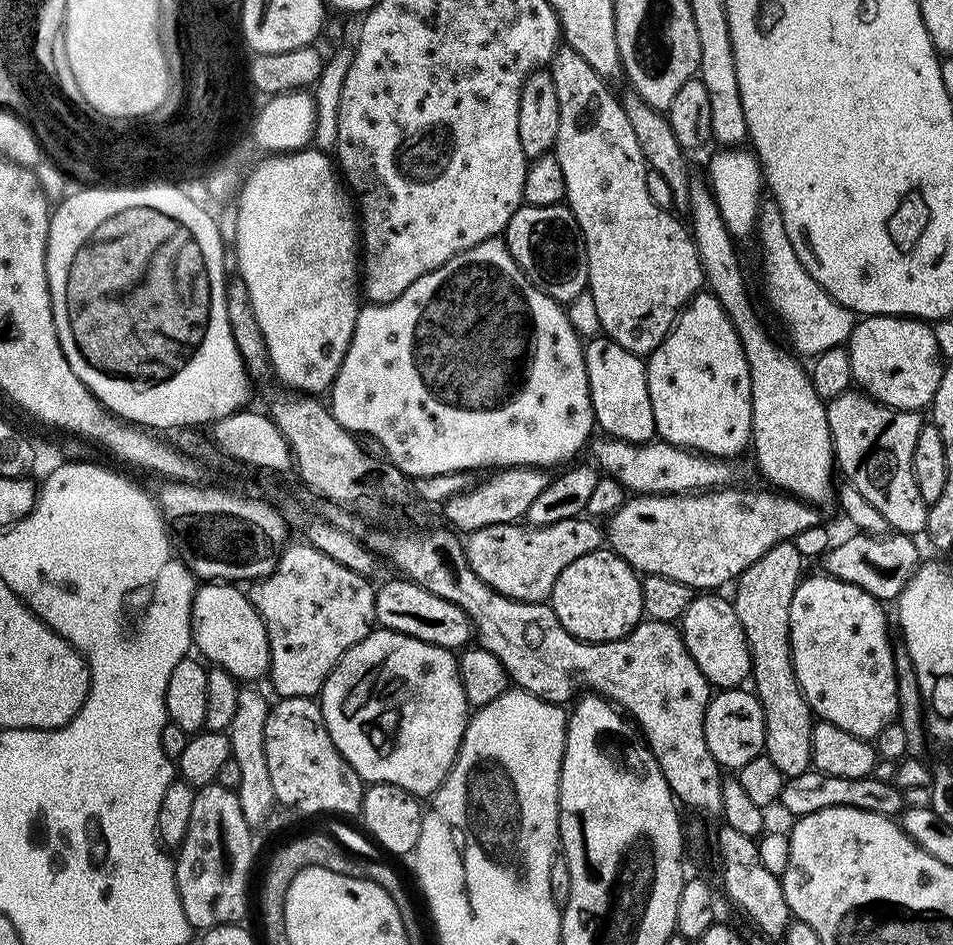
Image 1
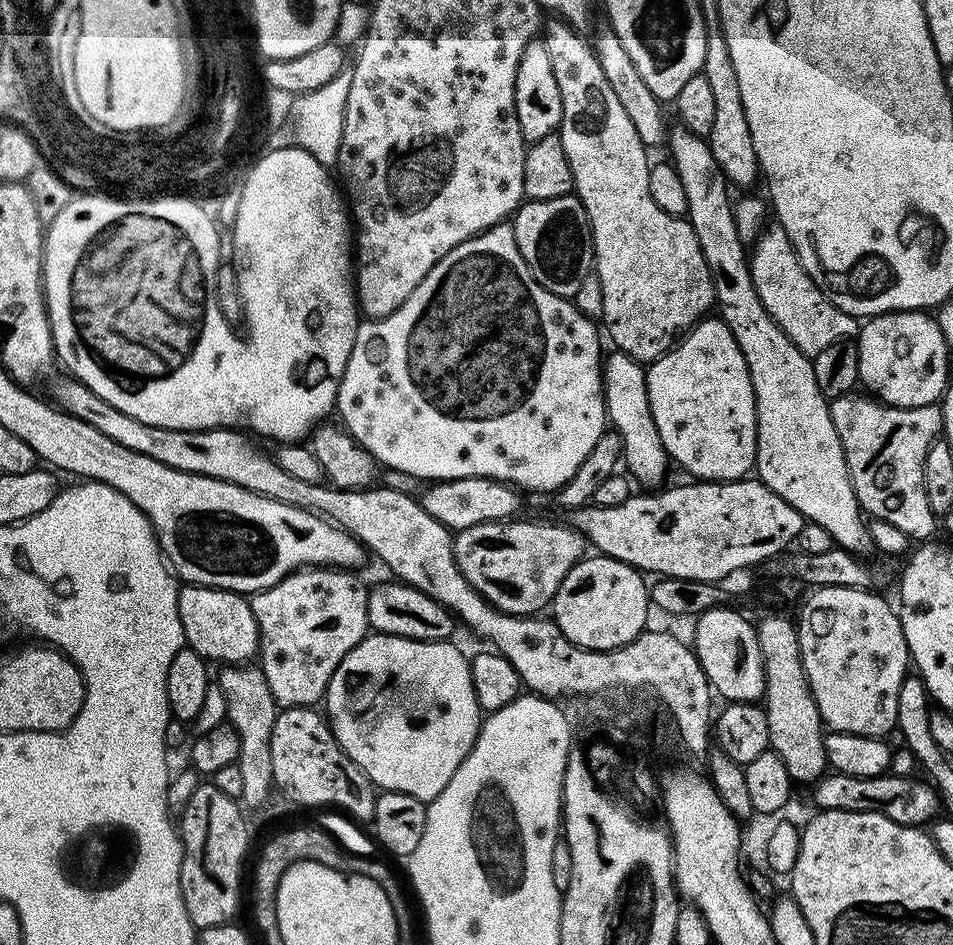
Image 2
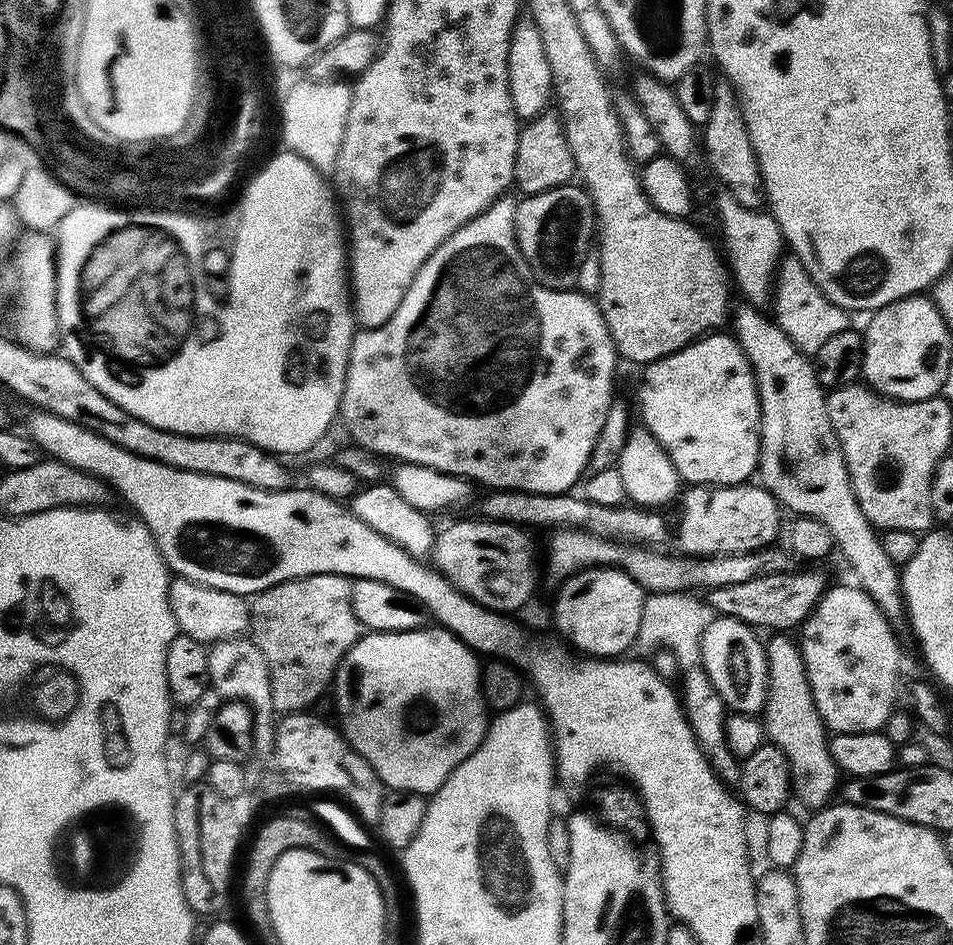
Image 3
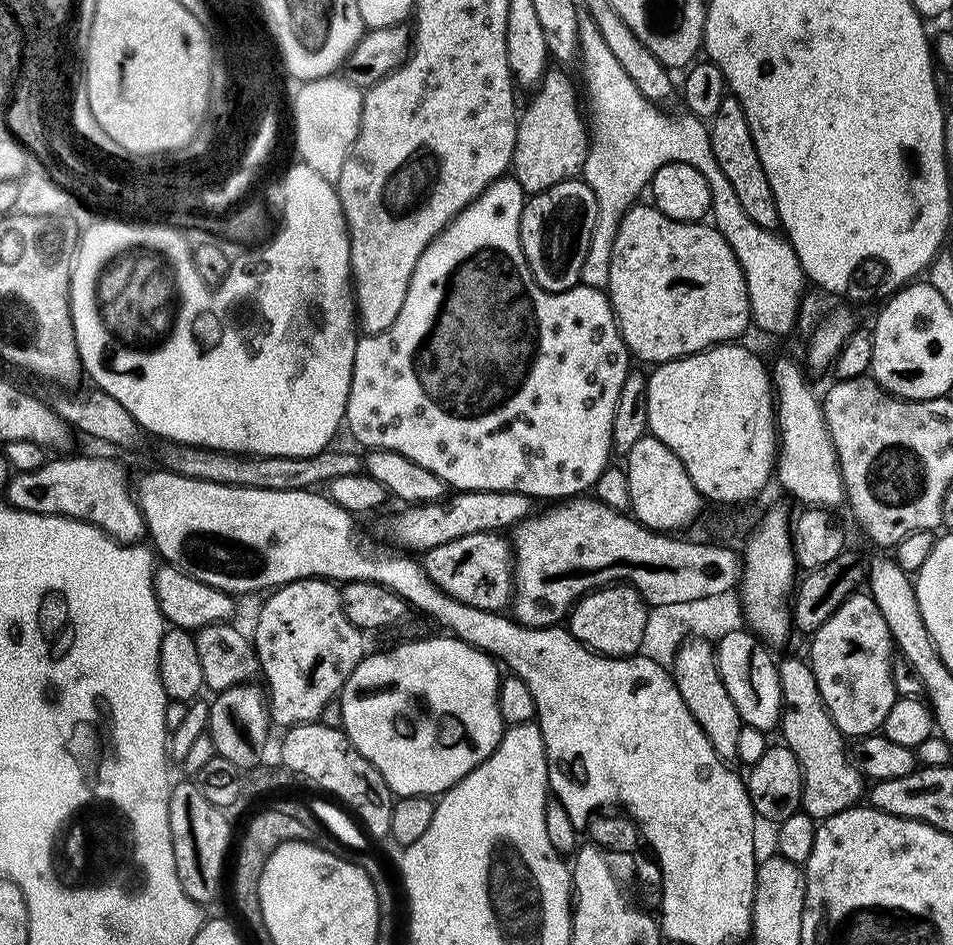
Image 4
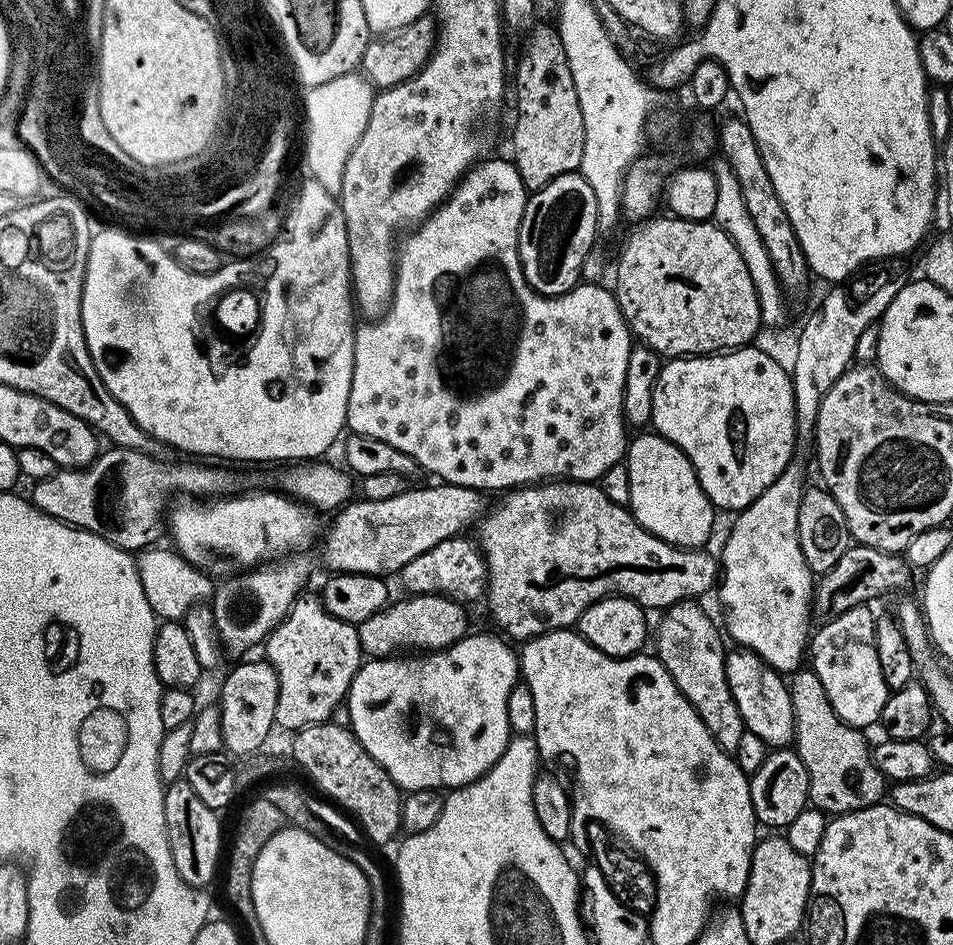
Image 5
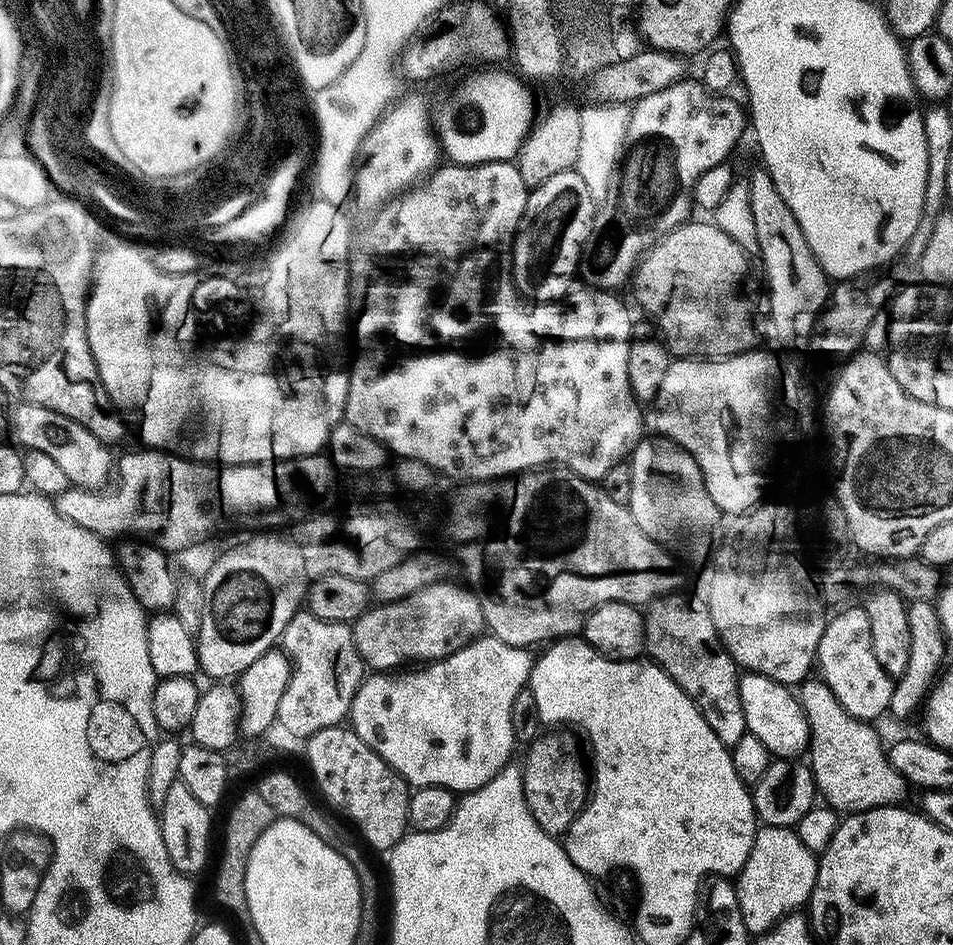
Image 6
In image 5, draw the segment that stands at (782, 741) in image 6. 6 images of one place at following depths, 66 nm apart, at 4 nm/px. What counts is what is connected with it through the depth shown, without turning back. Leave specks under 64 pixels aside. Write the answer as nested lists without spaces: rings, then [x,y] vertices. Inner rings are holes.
[[[737,647],[727,653],[726,674],[734,702],[738,702],[738,714],[742,714],[745,729],[767,744],[769,749],[786,748],[793,743],[796,734],[794,706],[788,693],[785,677],[747,648]]]

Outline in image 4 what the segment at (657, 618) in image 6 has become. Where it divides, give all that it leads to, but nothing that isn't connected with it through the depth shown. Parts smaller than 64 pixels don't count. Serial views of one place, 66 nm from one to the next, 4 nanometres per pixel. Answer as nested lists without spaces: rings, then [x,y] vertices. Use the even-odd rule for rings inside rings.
[[[696,635],[685,638],[672,660],[670,675],[678,686],[678,694],[682,694],[682,702],[686,702],[690,714],[694,714],[694,722],[698,722],[706,738],[710,738],[714,754],[718,754],[718,758],[725,762],[738,761],[738,730],[742,727],[742,721],[738,706],[734,706],[734,702],[730,702],[730,694],[726,694],[722,674],[716,665],[713,641]]]

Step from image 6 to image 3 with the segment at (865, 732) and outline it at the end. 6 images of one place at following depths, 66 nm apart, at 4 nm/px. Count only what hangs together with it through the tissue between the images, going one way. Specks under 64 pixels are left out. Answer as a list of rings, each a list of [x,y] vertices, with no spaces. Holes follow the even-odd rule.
[[[776,634],[772,641],[767,641],[766,655],[768,657],[768,701],[764,704],[762,723],[767,739],[776,746],[788,760],[789,774],[791,776],[791,791],[795,799],[800,799],[808,810],[823,810],[833,803],[838,789],[842,784],[842,773],[837,768],[834,758],[828,749],[829,733],[824,726],[824,719],[818,714],[814,706],[814,694],[810,690],[810,682],[806,674],[804,659],[800,653],[799,643],[792,640],[791,635]]]

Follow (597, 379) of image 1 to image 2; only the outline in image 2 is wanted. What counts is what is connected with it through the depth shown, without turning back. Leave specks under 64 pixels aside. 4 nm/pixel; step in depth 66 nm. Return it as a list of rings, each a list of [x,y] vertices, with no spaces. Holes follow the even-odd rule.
[[[612,350],[603,361],[604,366],[604,405],[608,408],[611,427],[620,436],[624,444],[623,463],[628,464],[627,471],[633,481],[645,484],[648,490],[656,490],[664,483],[664,475],[668,472],[670,457],[662,446],[662,438],[658,434],[658,426],[654,426],[654,418],[648,401],[648,378],[643,363],[630,358],[625,352]]]

